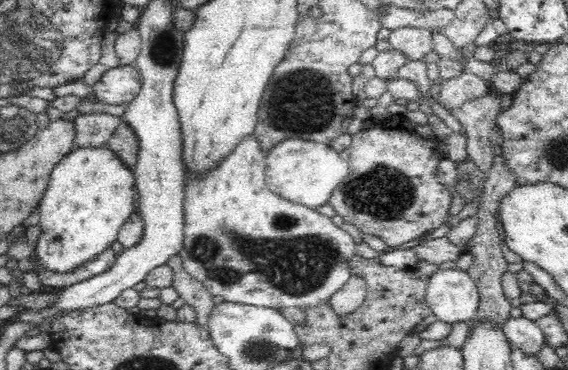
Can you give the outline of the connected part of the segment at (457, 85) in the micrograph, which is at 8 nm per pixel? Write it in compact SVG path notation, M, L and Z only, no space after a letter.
M463 72L452 79L446 79L440 86L439 104L447 110L463 105L466 101L486 95L489 83L478 75Z

